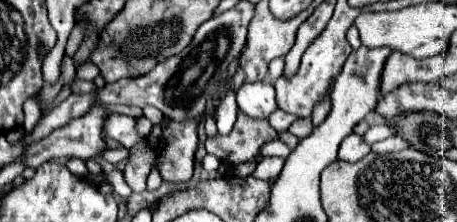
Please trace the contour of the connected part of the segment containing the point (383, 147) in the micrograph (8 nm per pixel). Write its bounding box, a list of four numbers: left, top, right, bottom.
[370,136,406,154]

